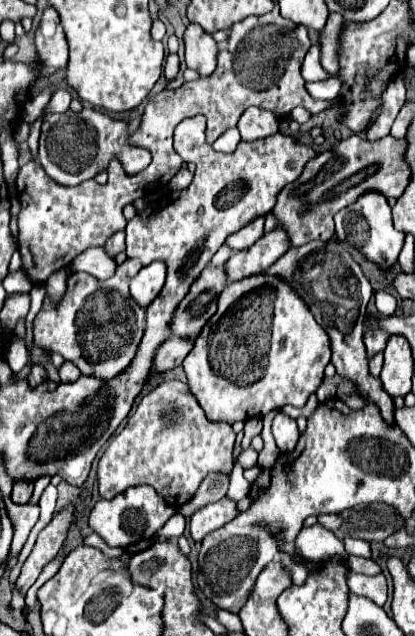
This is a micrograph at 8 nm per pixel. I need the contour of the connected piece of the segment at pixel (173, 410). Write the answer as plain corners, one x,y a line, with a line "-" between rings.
165,381
137,403
125,429
99,459
99,495
103,499
113,499
127,487
145,483
169,505
179,509
193,497
209,473
231,473
233,449
235,433
231,425
209,421
185,383

